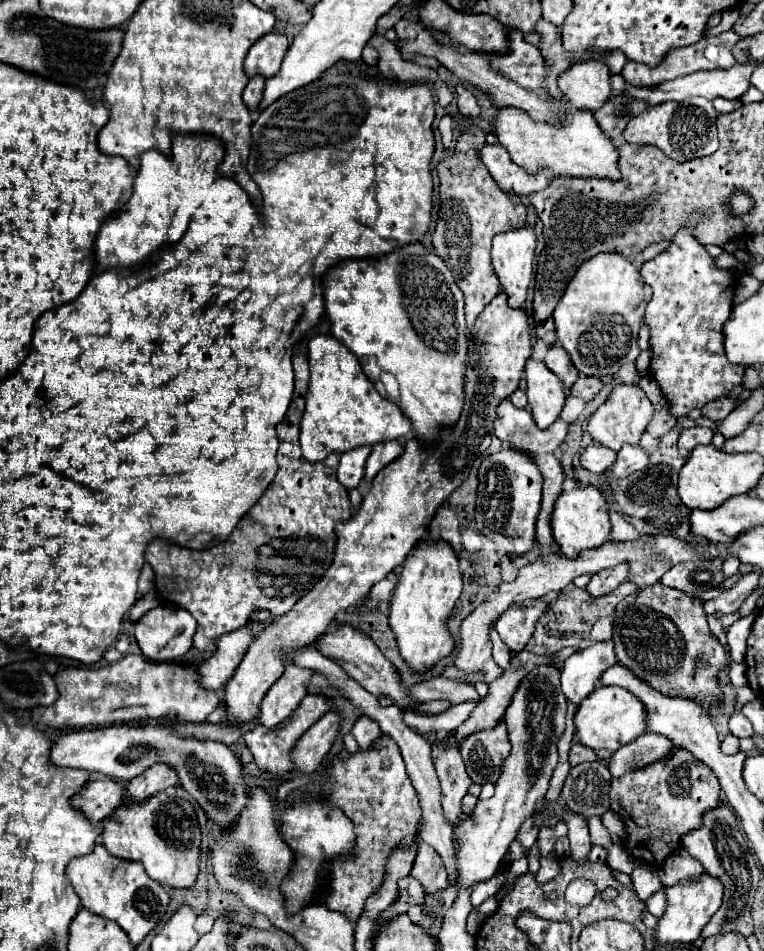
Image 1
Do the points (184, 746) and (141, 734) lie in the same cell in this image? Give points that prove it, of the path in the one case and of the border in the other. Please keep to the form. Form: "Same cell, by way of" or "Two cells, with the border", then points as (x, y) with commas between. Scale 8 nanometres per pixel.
Same cell, by way of (162, 739)

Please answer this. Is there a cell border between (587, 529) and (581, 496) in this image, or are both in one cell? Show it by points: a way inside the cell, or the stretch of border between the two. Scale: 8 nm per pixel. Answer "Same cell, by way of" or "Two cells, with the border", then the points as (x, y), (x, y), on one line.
Same cell, by way of (590, 513)

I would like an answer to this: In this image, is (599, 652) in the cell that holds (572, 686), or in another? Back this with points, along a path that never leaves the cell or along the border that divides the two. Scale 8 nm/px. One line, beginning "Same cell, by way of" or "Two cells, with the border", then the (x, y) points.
Same cell, by way of (571, 679)

